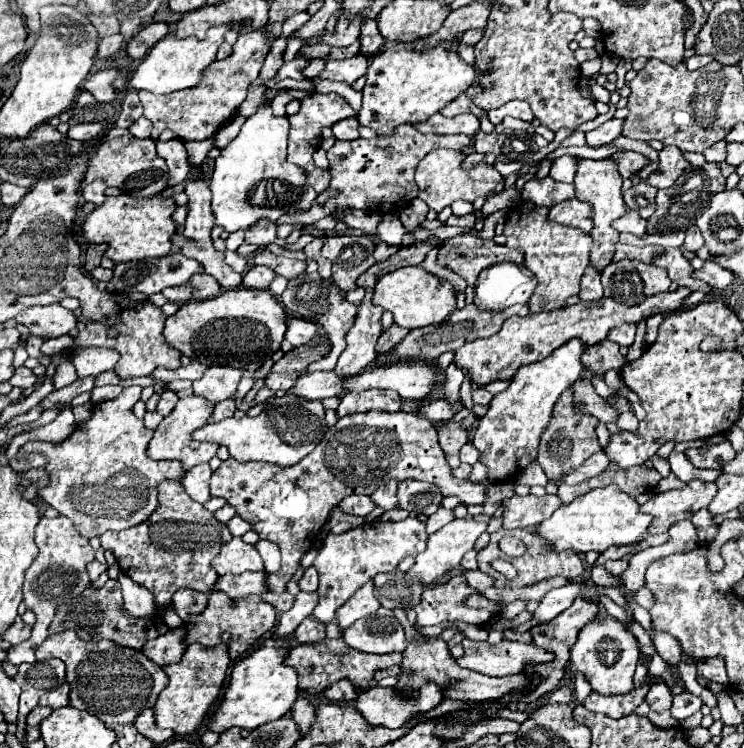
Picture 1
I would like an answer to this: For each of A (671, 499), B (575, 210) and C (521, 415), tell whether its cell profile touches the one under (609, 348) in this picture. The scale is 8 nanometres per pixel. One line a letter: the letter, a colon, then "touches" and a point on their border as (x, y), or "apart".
A: apart
B: apart
C: touches (581, 360)

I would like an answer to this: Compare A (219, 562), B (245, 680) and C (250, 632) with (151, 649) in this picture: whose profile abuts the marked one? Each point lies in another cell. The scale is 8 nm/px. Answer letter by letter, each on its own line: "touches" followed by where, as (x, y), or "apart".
A: apart
B: apart
C: touches (186, 634)

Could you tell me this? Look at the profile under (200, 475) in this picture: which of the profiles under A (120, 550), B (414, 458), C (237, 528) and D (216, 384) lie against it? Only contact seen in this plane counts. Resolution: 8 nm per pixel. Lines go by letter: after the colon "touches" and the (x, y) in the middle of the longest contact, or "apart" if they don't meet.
A: touches (189, 495)
B: touches (208, 484)
C: apart
D: apart

